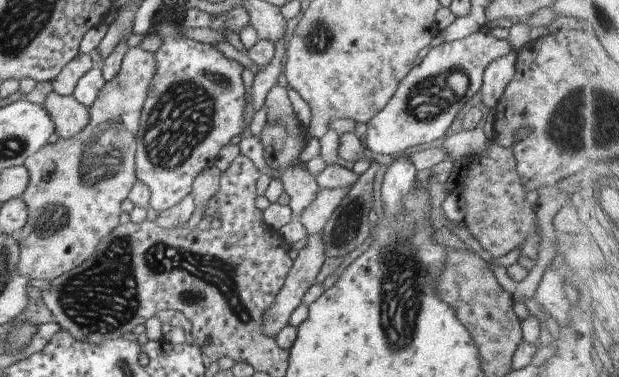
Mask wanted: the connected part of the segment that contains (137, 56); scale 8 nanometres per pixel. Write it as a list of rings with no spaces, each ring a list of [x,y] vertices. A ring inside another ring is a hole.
[[[138,46],[128,47],[116,76],[104,82],[98,96],[88,107],[88,124],[72,138],[58,138],[54,143],[44,144],[38,152],[30,154],[22,162],[28,170],[28,182],[20,196],[26,208],[26,222],[16,236],[18,242],[16,274],[26,276],[29,281],[52,282],[60,274],[88,260],[96,250],[96,244],[100,244],[100,240],[118,226],[120,204],[127,198],[136,181],[134,153],[140,109],[155,70],[156,62],[152,52],[142,50]]]

